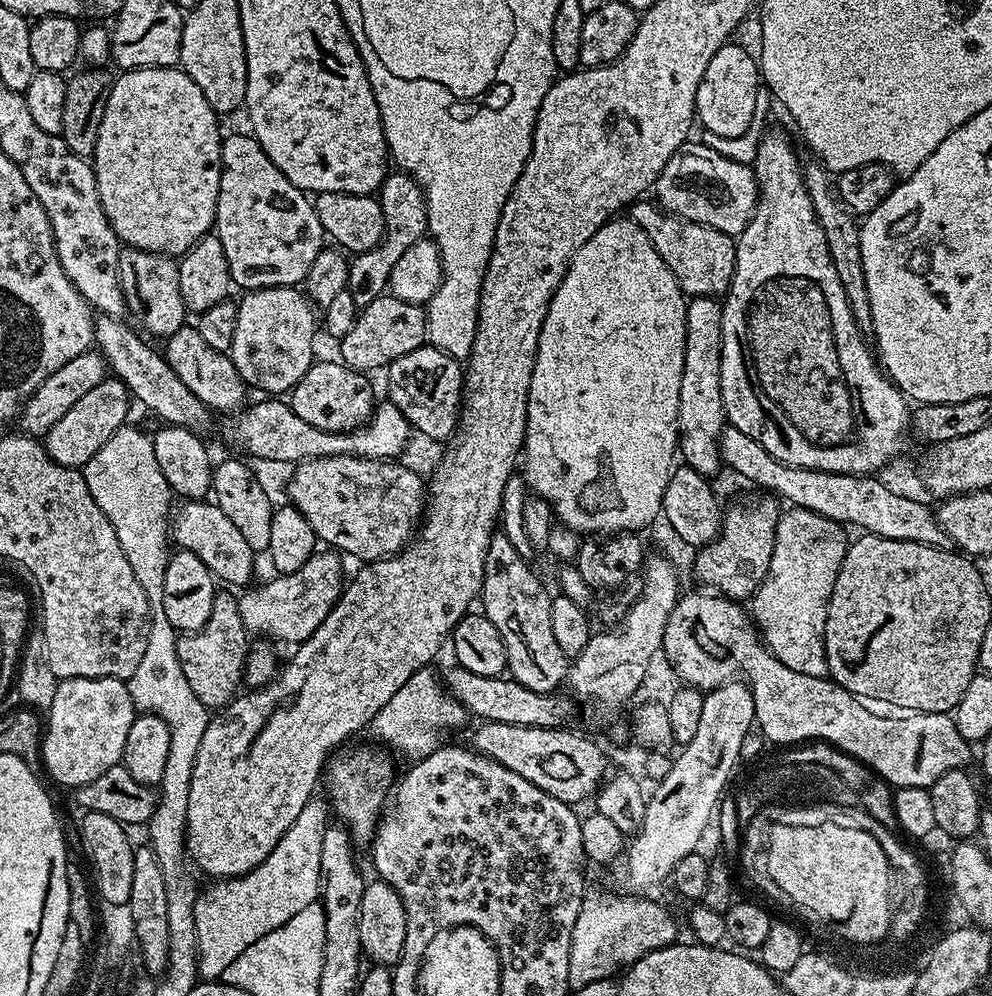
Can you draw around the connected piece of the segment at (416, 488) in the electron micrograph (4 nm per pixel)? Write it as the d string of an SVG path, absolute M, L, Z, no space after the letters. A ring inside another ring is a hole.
M323 456L301 460L291 469L287 499L310 522L317 541L324 540L329 549L345 557L357 556L357 561L380 560L399 552L413 539L426 507L426 480L423 475L407 469L395 459L371 460L365 456Z

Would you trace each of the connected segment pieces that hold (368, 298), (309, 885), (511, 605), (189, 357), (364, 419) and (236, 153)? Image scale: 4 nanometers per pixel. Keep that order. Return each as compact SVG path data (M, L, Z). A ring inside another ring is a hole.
M389 171L384 181L380 183L378 193L382 218L384 219L384 239L380 245L365 252L355 253L348 261L348 287L346 291L354 298L357 309L370 306L374 298L385 295L390 270L414 242L425 239L428 232L428 211L424 201L424 191L420 183L407 172Z
M313 796L298 814L294 826L286 830L274 850L267 855L251 872L241 877L227 877L213 881L212 886L204 889L195 900L195 925L198 933L199 972L203 979L219 979L238 958L243 950L252 946L258 938L272 933L285 925L306 906L319 899L322 838L330 820L330 806L325 799Z
M503 534L493 535L486 550L484 581L480 587L480 596L484 600L482 615L494 622L506 646L507 675L526 686L526 690L552 694L557 691L559 684L563 685L567 681L570 660L557 645L551 629L553 597L527 563L529 561L520 556L509 538Z
M185 324L180 327L174 335L167 337L165 344L164 355L168 365L209 410L218 408L222 412L231 413L245 403L246 385L235 369L231 357L225 352L212 350L193 325Z
M335 359L314 362L301 380L290 391L290 403L294 414L310 426L327 432L351 432L353 428L368 423L378 397L372 393L369 377L362 372L346 367Z
M251 134L223 137L214 234L226 250L233 285L240 290L299 285L326 244L313 201L270 162Z

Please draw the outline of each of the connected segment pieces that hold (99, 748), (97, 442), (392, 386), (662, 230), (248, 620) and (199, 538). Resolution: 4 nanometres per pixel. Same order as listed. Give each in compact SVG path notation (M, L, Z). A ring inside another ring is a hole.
M114 678L59 681L54 702L46 709L46 731L42 736L43 763L52 764L52 776L58 783L65 784L69 790L81 788L86 782L98 778L98 774L110 770L110 766L121 759L126 732L137 715L125 681ZM104 704L120 707L120 729L117 733L112 729L112 720L107 716L108 708Z
M105 378L102 382L98 382L94 390L78 398L78 402L74 402L74 406L66 410L66 414L62 414L62 418L54 422L48 435L43 437L42 443L50 454L50 458L54 458L54 462L67 468L83 469L84 465L90 462L90 458L94 458L94 454L98 454L98 450L106 446L109 438L120 428L125 427L127 420L124 419L128 416L128 400L130 404L128 387L121 380Z
M429 347L428 360L412 356L398 358L386 369L389 403L401 410L416 431L441 442L451 439L459 424L460 401L463 399L463 367L450 354Z
M648 198L631 205L630 216L652 239L654 250L658 250L666 266L670 266L685 297L720 298L727 293L736 265L736 241L733 237L722 234L705 224L672 216Z
M317 550L312 553L306 566L302 566L302 570L294 570L294 574L285 576L273 575L273 580L244 590L249 592L239 593L242 622L249 633L273 636L291 646L303 644L306 638L314 634L314 630L318 630L318 626L322 626L322 622L326 622L326 614L330 614L345 587L346 575L339 559L341 557L335 551Z
M207 499L189 500L180 505L181 508L175 509L170 520L170 536L175 547L198 554L198 558L206 562L217 581L247 585L247 580L252 576L254 553L250 546L246 546L246 538L242 538L238 526L234 526L234 522L230 522L226 514L222 514L215 502L209 502Z

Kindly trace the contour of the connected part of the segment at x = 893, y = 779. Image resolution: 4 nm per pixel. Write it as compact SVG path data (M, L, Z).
M712 590L688 592L679 597L662 633L662 649L668 655L679 679L689 688L711 690L722 686L727 680L741 676L746 678L748 689L754 698L758 732L776 746L799 746L805 742L823 742L856 757L875 775L896 788L932 787L942 774L955 768L964 768L967 760L974 756L969 740L958 734L955 719L947 712L908 712L883 716L871 712L863 699L847 692L841 684L831 678L810 678L810 674L798 674L790 666L782 666L778 658L768 651L751 615L743 603L730 600Z

